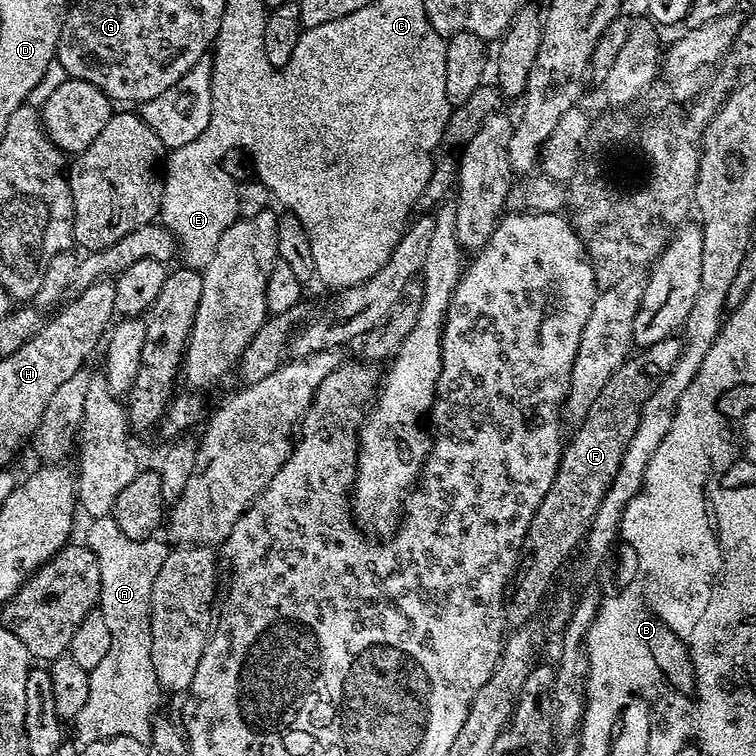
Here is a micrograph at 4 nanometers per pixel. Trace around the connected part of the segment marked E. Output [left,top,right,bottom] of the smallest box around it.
[160,159,237,270]

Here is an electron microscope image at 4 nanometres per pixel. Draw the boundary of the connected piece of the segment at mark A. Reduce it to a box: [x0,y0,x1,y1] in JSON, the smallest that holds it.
[74,515,170,746]

